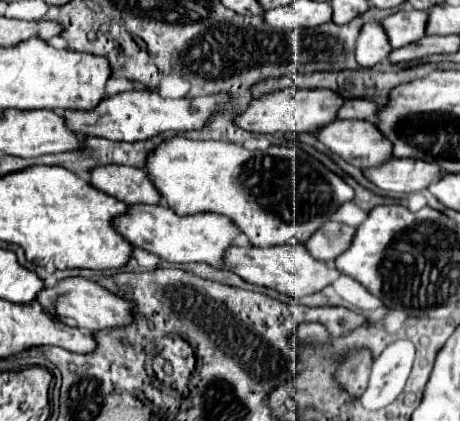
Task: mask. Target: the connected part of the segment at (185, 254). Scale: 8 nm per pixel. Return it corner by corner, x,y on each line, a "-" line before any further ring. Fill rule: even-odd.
132,205
128,213
114,221
116,229
140,249
154,253
170,263
206,263
214,269
226,269
224,255
226,249
234,245
234,239
240,235
236,225
228,217
216,213
198,213
190,217
176,215
166,205

